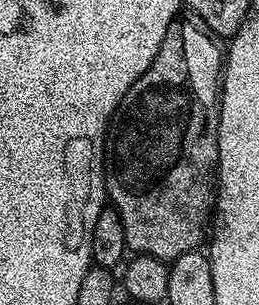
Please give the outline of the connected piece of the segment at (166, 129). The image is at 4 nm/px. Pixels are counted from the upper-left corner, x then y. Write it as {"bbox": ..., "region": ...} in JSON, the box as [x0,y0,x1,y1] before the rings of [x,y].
{"bbox":[104,23,224,263],"region":[[[175,23],[170,26],[164,35],[164,43],[160,43],[160,51],[156,51],[156,59],[152,59],[148,71],[144,71],[144,75],[140,75],[140,79],[136,79],[136,83],[132,83],[132,87],[126,92],[124,99],[118,105],[118,110],[110,120],[109,129],[106,130],[106,148],[104,150],[106,195],[109,204],[118,210],[119,217],[123,221],[126,248],[135,254],[155,257],[167,263],[185,253],[195,252],[201,246],[198,244],[202,240],[202,244],[207,240],[208,226],[212,221],[212,210],[216,205],[218,110],[220,108],[220,78],[224,72],[224,53],[221,48],[218,50],[219,42],[205,28],[194,25]]]}

